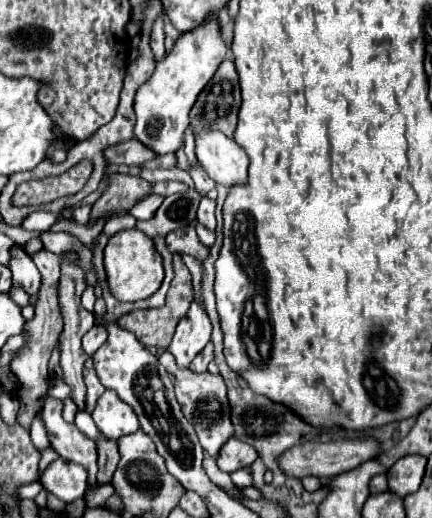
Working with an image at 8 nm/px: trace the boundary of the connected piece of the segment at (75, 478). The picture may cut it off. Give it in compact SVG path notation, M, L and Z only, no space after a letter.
M58 458L40 474L40 482L62 502L74 502L86 494L88 472L80 464Z

